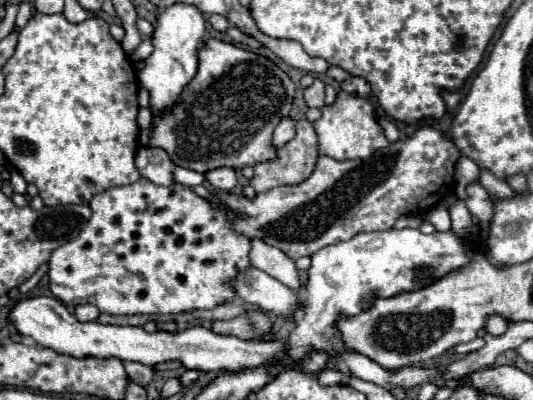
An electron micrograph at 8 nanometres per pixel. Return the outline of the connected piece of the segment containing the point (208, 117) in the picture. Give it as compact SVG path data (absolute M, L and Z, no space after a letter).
M209 39L203 49L199 49L199 71L185 85L179 101L165 109L161 115L153 117L149 129L149 147L159 147L167 151L169 159L185 169L207 173L217 167L243 169L253 167L263 161L273 161L277 157L277 147L273 145L273 129L277 123L289 115L295 97L295 85L273 61L257 53L239 49L231 43Z

